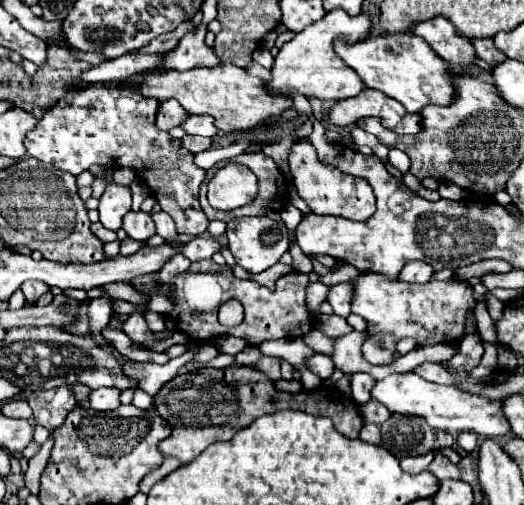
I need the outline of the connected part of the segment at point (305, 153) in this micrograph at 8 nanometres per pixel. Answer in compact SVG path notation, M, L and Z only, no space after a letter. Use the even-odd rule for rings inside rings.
M308 138L296 140L292 144L288 154L288 164L292 174L292 184L296 186L298 194L306 200L306 204L314 214L334 214L334 216L344 216L348 220L368 220L376 212L376 204L374 204L376 200L370 184L364 178L344 174L338 168L320 162Z

